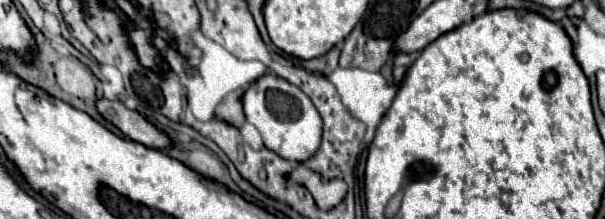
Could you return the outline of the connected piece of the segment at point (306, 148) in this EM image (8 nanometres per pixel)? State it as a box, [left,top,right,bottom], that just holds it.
[242,73,322,163]

